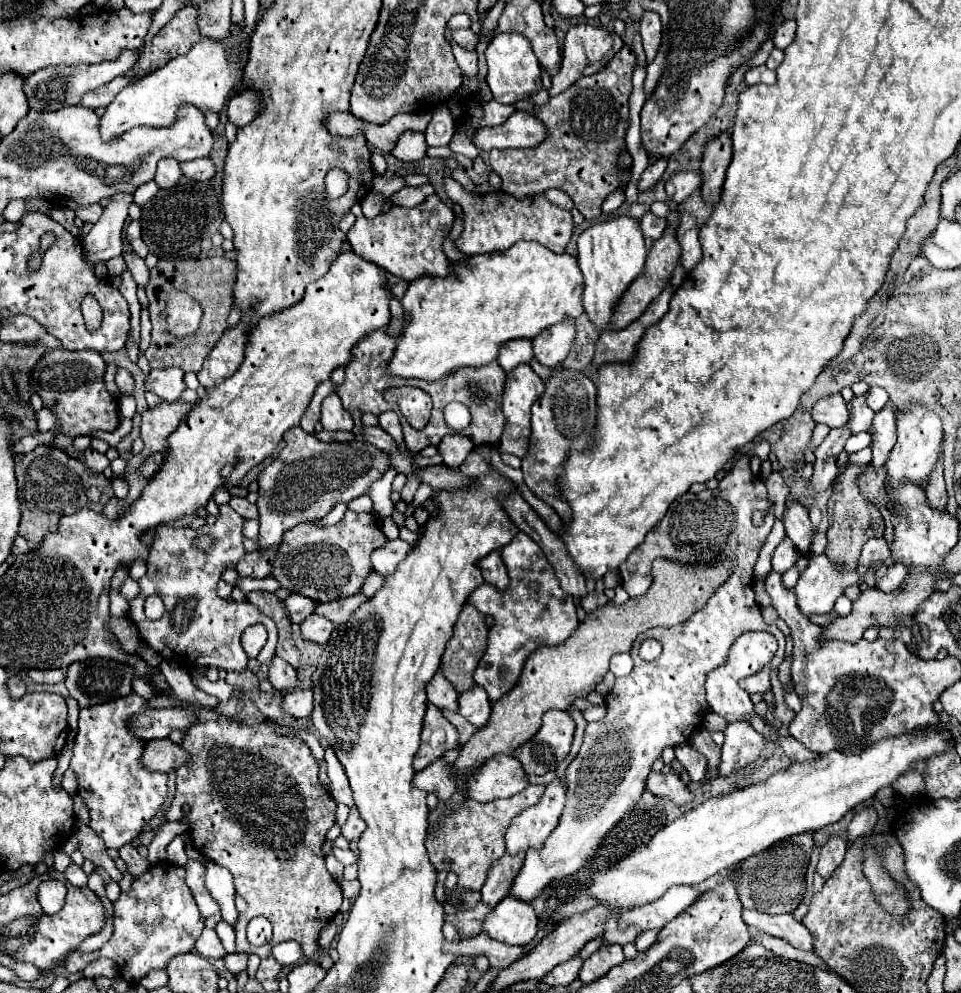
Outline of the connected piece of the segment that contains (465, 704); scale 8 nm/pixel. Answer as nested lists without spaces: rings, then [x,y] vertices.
[[[475,684],[475,688],[469,688],[467,692],[459,694],[459,714],[477,728],[485,726],[491,714],[491,702],[487,698],[485,688]]]

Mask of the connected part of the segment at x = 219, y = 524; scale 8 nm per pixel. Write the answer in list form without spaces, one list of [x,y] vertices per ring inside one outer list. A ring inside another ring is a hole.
[[[229,504],[219,506],[221,514],[213,526],[201,530],[191,528],[169,528],[157,526],[153,536],[151,554],[147,560],[147,574],[139,580],[141,594],[129,602],[129,618],[139,628],[141,640],[151,646],[163,660],[175,660],[183,668],[217,666],[227,672],[243,672],[249,656],[241,646],[241,634],[253,624],[267,628],[267,644],[263,648],[263,660],[271,660],[275,654],[277,628],[249,602],[227,602],[217,596],[217,582],[225,568],[233,568],[243,558],[243,516],[239,516]],[[199,536],[213,536],[213,546],[203,552],[193,542]],[[157,594],[165,604],[165,614],[151,622],[143,614],[143,602],[147,596]]]

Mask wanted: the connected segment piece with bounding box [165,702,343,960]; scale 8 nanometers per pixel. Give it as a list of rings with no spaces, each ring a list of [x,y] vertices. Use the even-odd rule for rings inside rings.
[[[183,702],[181,704],[183,708],[191,708],[195,710],[195,716],[197,716],[197,722],[191,724],[191,728],[187,728],[183,732],[183,740],[181,740],[181,748],[189,754],[189,762],[179,766],[175,770],[177,774],[177,790],[175,790],[175,798],[171,800],[167,812],[165,812],[165,818],[167,822],[179,822],[179,820],[185,820],[187,826],[189,826],[189,838],[191,838],[191,844],[197,852],[201,852],[205,858],[209,858],[211,862],[219,864],[219,866],[225,866],[231,874],[233,874],[233,880],[235,880],[235,890],[237,894],[247,902],[247,910],[239,914],[237,918],[237,924],[235,924],[235,944],[237,944],[237,952],[251,952],[251,954],[257,954],[259,958],[265,958],[271,954],[273,946],[277,946],[279,942],[285,942],[285,940],[295,940],[301,944],[301,948],[305,950],[305,958],[313,958],[315,952],[319,950],[319,944],[317,944],[317,938],[319,938],[319,932],[325,924],[329,924],[329,920],[333,920],[333,916],[339,912],[341,908],[341,900],[343,900],[343,894],[341,894],[341,888],[337,884],[337,880],[327,872],[325,868],[325,854],[323,854],[323,842],[325,842],[325,834],[327,830],[335,824],[335,800],[331,800],[329,792],[319,784],[319,768],[317,768],[317,762],[309,750],[309,746],[299,738],[299,736],[293,736],[293,734],[281,734],[277,732],[269,722],[255,722],[253,726],[251,724],[245,724],[241,720],[235,720],[235,718],[229,718],[229,716],[221,716],[217,710],[213,708],[205,708],[205,706],[199,706],[195,702]],[[187,804],[191,810],[189,814],[185,814],[181,810],[181,806]],[[255,916],[265,916],[271,924],[273,924],[273,938],[269,944],[263,944],[263,946],[253,946],[249,944],[247,936],[245,936],[245,930],[247,930],[247,924],[251,918]]]

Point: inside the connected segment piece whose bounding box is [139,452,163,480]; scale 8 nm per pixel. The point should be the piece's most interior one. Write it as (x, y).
(150, 466)

